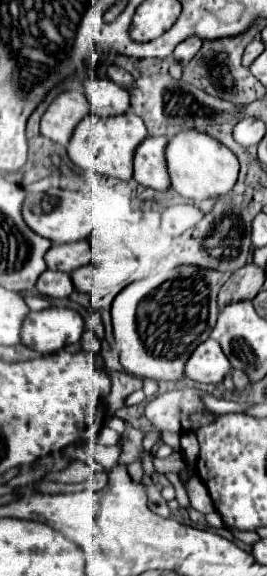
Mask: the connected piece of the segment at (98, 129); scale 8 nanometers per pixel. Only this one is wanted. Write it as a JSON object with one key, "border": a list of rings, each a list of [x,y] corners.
{"border":[[[126,111],[116,117],[96,117],[94,113],[86,115],[76,127],[74,133],[68,141],[68,157],[72,163],[82,167],[84,171],[94,171],[106,177],[116,177],[116,179],[132,179],[132,157],[134,149],[142,139],[146,139],[146,127],[144,121],[134,115],[132,111]]]}

